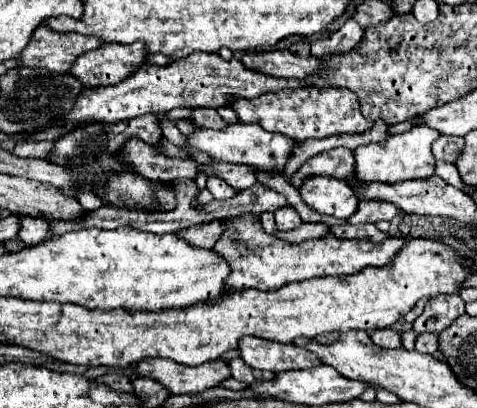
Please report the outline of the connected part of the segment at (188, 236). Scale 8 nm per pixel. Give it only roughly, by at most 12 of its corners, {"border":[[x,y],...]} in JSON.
{"border":[[219,220],[179,230],[191,246],[211,250],[221,234]]}

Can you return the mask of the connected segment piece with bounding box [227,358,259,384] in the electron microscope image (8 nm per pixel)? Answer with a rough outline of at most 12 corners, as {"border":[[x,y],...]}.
{"border":[[241,358],[229,360],[231,376],[235,380],[251,384],[255,378],[249,368]]}

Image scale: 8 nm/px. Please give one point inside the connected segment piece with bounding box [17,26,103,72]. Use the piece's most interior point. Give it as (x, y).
(47, 49)

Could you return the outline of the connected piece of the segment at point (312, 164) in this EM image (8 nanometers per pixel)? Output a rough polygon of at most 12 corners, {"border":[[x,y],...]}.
{"border":[[333,148],[313,156],[295,172],[291,184],[317,174],[345,180],[355,176],[349,148]]}

